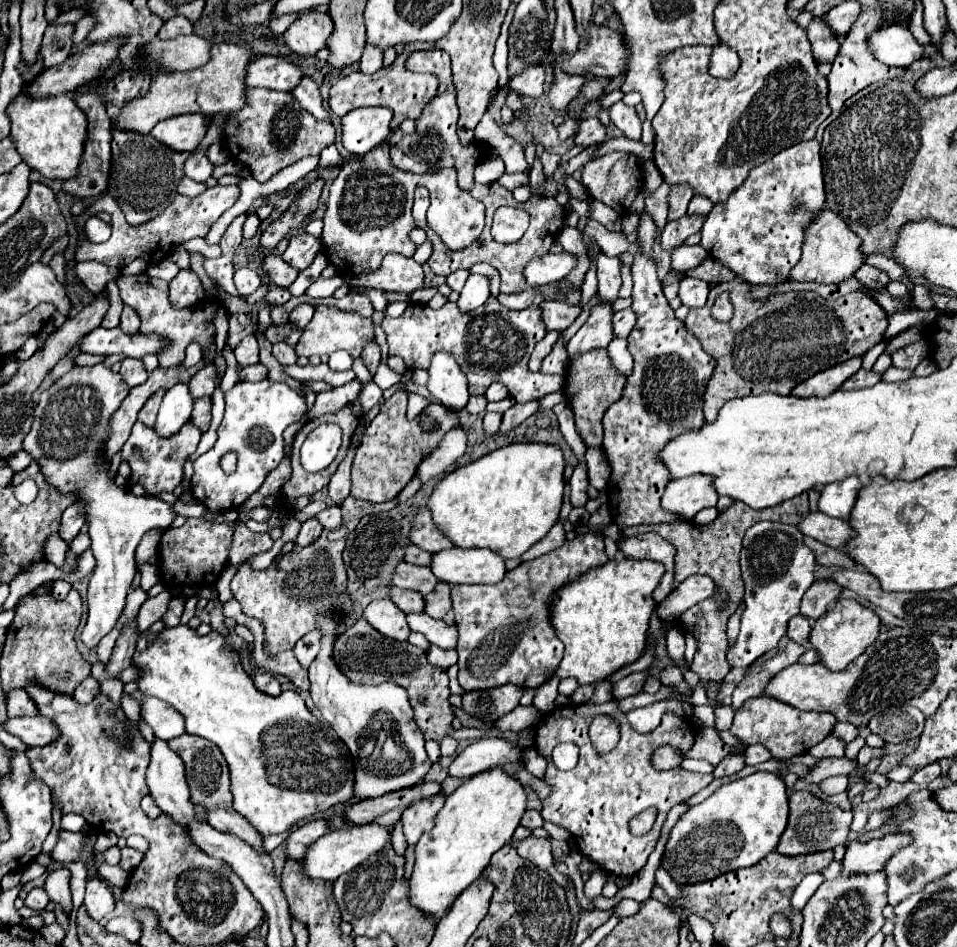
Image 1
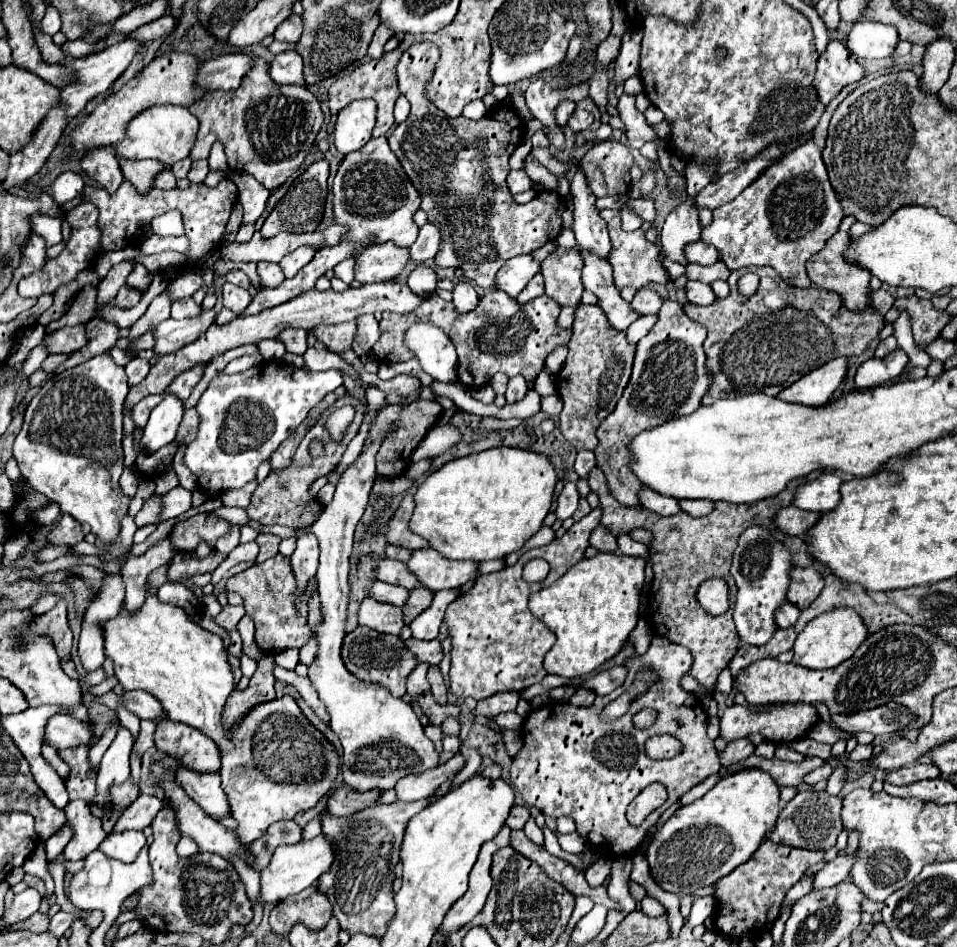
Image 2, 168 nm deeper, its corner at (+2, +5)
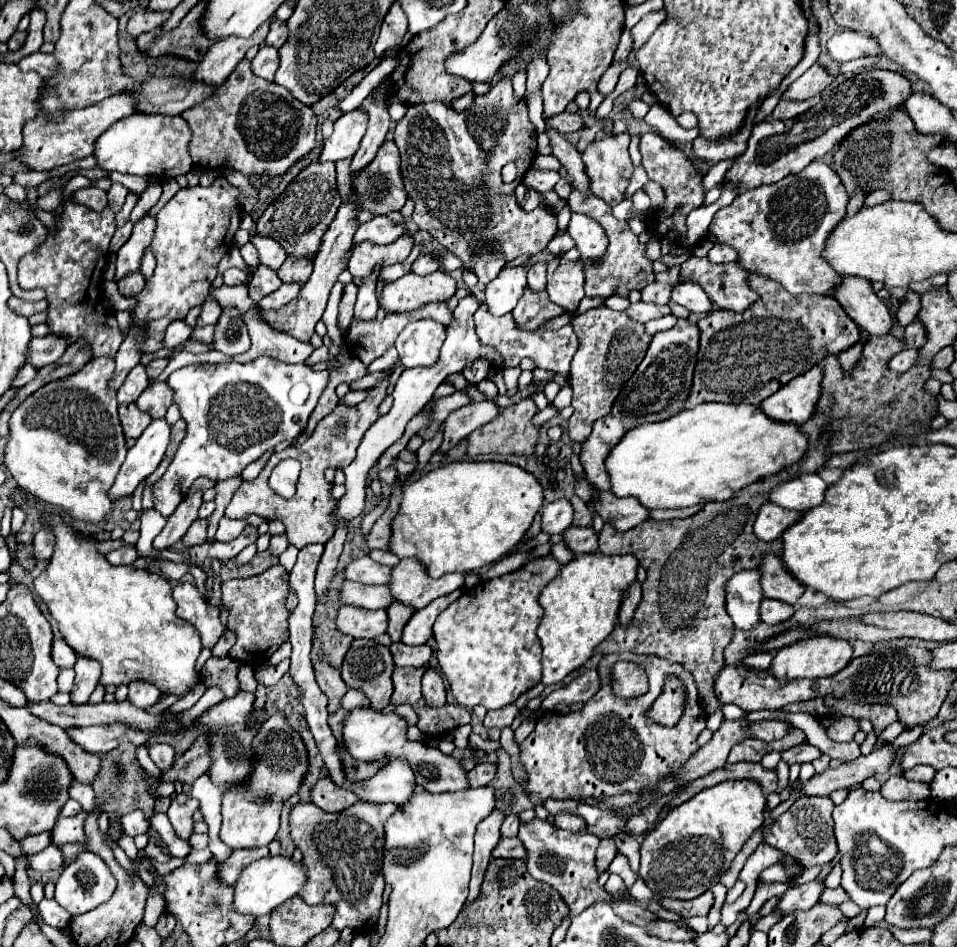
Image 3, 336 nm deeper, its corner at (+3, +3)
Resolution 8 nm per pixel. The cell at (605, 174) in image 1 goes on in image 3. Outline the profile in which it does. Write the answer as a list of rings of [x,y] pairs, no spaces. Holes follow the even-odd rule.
[[[629,133],[607,135],[603,139],[593,141],[583,151],[583,163],[585,163],[585,173],[589,177],[589,189],[593,195],[601,197],[609,205],[617,205],[625,199],[625,189],[627,189],[631,173],[633,173],[633,163],[629,157],[629,141],[631,141]]]

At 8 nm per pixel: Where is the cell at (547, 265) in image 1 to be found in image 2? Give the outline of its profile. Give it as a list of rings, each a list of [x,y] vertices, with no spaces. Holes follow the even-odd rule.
[[[530,253],[508,259],[498,271],[498,277],[496,277],[498,289],[510,293],[510,297],[516,297],[528,285],[528,281],[540,271],[542,271],[540,261],[536,261]]]

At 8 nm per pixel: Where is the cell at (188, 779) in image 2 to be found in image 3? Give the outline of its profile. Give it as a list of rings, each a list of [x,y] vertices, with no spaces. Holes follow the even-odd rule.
[[[155,743],[155,745],[149,745],[149,757],[153,759],[153,763],[161,769],[161,771],[167,771],[171,765],[173,765],[173,747],[169,745],[163,745],[163,743]]]

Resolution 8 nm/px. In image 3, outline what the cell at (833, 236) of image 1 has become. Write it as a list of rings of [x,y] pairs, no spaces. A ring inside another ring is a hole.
[[[861,277],[843,279],[835,297],[861,331],[877,337],[889,335],[895,317],[891,317],[889,307],[875,295],[867,279]]]

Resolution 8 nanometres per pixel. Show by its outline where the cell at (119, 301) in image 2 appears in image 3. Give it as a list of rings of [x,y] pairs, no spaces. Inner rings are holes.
[[[135,271],[135,273],[129,273],[129,275],[121,277],[121,281],[117,281],[117,285],[119,285],[121,295],[133,297],[145,285],[145,277],[141,275],[141,271]]]

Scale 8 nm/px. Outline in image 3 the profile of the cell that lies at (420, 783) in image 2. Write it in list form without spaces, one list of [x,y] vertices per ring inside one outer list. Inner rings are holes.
[[[395,759],[371,779],[351,785],[351,791],[365,803],[395,803],[409,799],[416,787],[414,773],[405,759]]]

